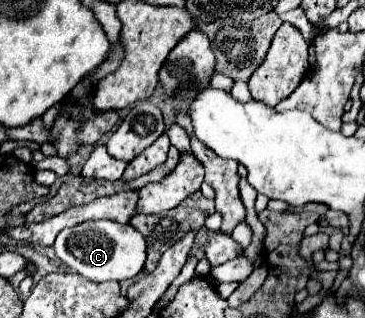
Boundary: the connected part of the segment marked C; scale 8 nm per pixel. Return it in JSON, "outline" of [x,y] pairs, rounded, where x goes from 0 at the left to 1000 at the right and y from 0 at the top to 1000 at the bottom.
{"outline":[[[304,692],[227,698],[200,717],[178,717],[162,730],[145,780],[173,830],[184,830],[200,855],[255,887],[288,887],[288,881],[332,887],[370,874],[397,830],[392,742],[370,717],[359,717],[359,704],[321,704]]]}

